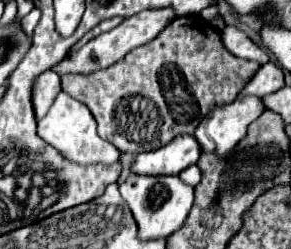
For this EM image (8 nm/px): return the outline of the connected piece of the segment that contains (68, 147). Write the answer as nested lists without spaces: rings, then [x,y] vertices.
[[[67,93],[57,95],[49,113],[39,121],[37,135],[45,139],[45,143],[49,143],[53,149],[57,149],[63,155],[63,159],[69,159],[71,163],[77,163],[77,165],[96,163],[111,165],[119,158],[118,149],[97,135],[97,123],[91,111],[81,101],[73,99]]]

